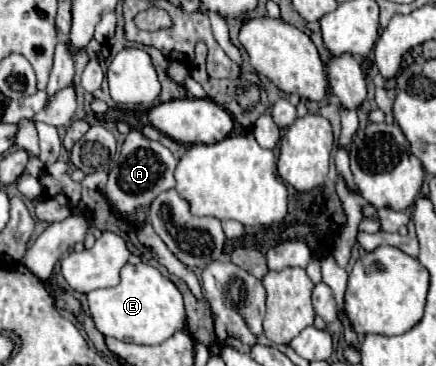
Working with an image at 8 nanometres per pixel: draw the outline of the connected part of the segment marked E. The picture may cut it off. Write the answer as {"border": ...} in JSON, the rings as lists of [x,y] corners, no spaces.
{"border":[[[125,264],[121,270],[121,280],[113,288],[101,288],[87,294],[89,314],[95,328],[103,336],[113,336],[123,342],[155,346],[171,338],[177,330],[185,328],[187,316],[183,308],[183,296],[177,286],[167,280],[157,268],[147,264]]]}

